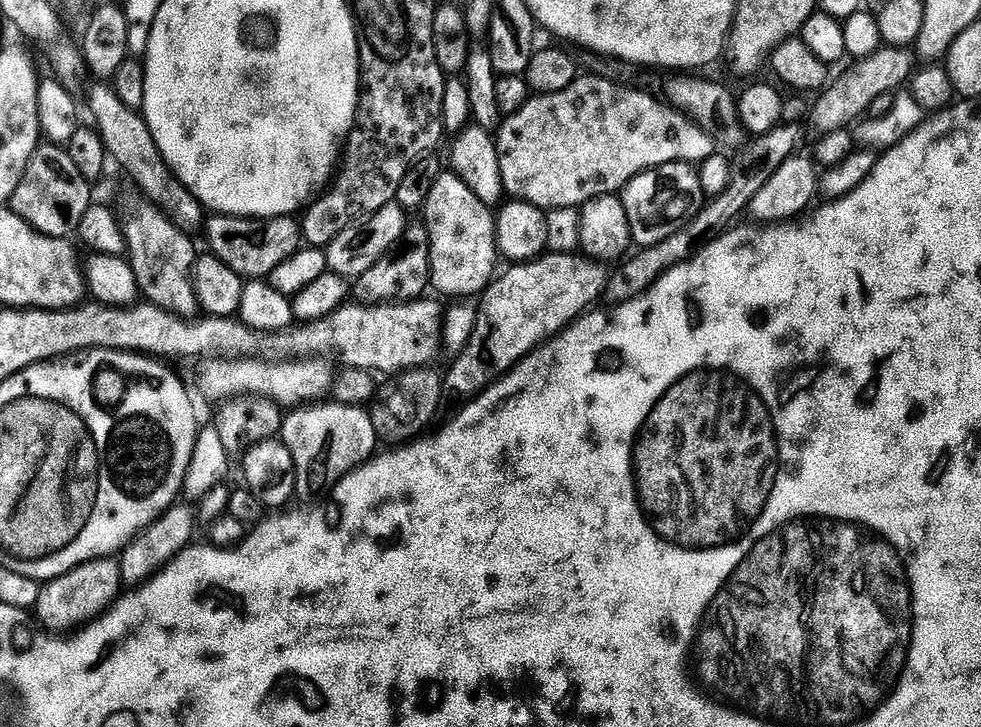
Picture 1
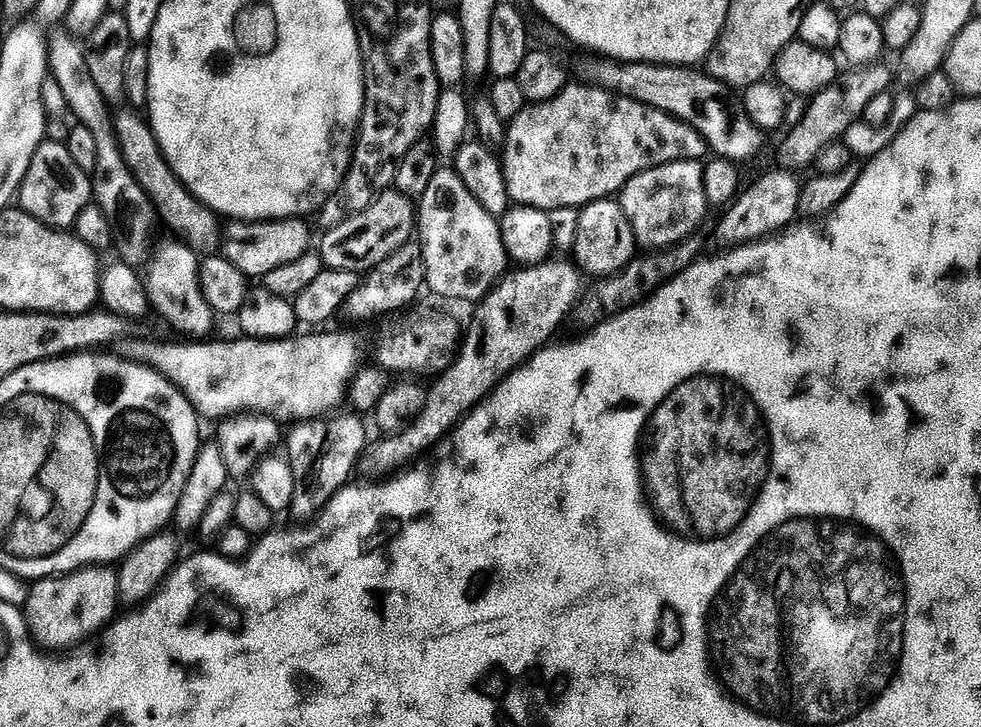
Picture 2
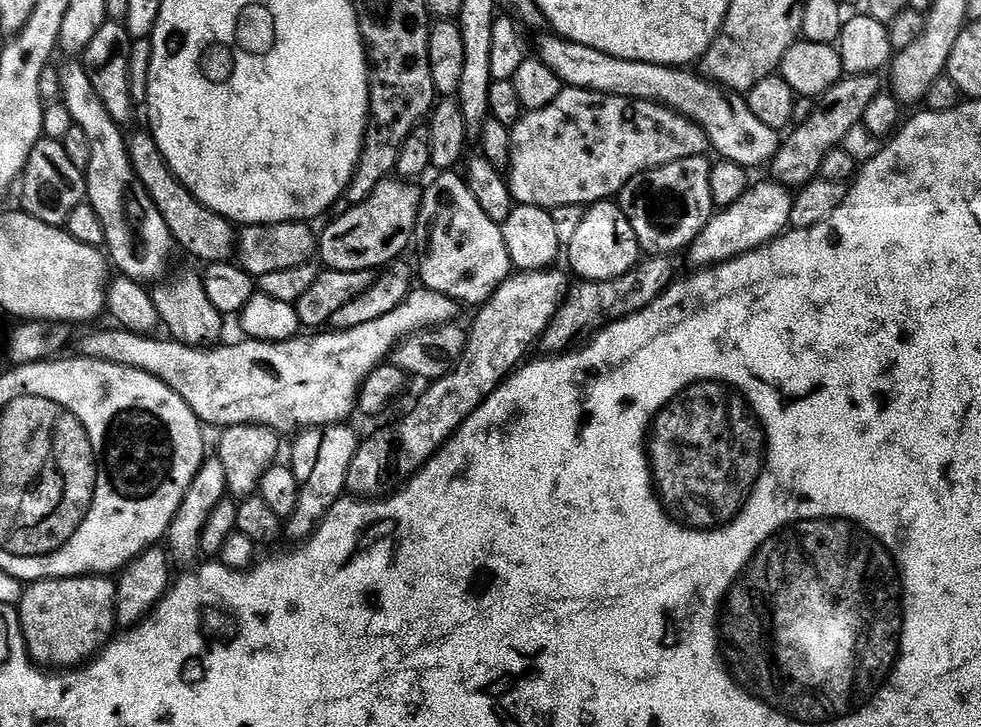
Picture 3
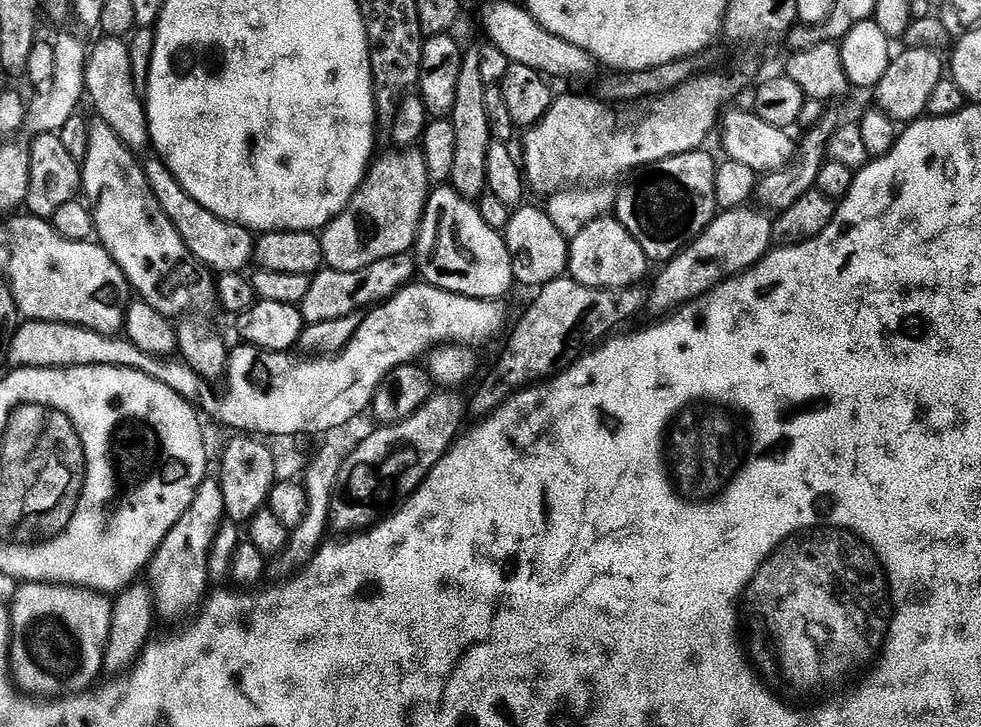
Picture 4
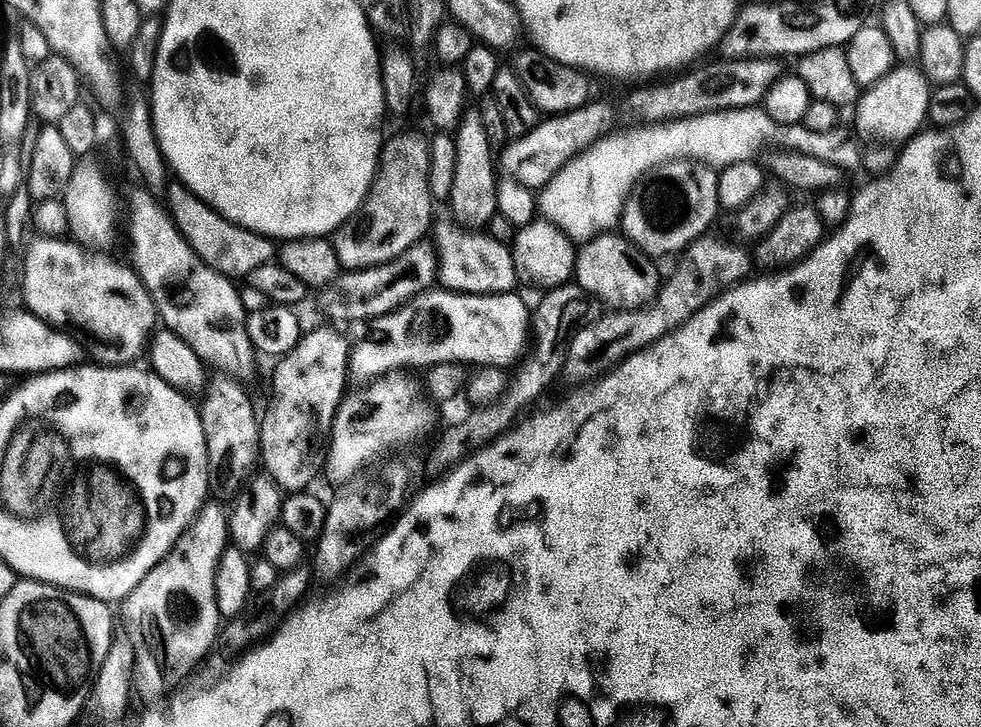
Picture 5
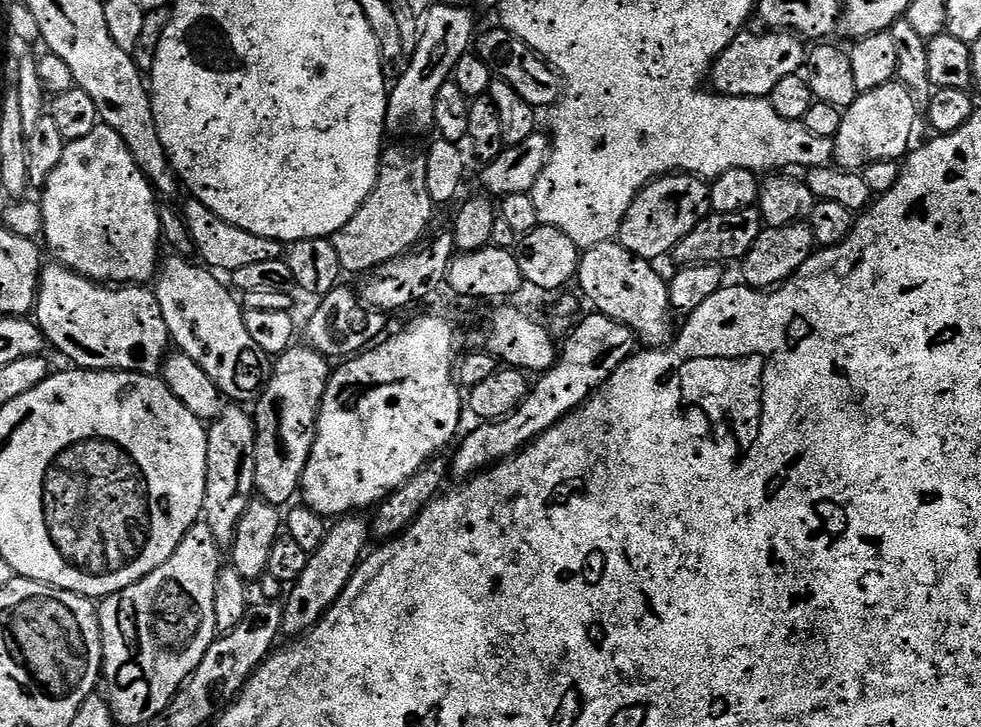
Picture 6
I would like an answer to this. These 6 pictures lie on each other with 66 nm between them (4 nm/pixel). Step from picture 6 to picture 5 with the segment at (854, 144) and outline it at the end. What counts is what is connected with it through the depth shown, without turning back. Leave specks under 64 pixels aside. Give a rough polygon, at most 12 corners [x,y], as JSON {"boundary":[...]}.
{"boundary":[[893,68],[861,95],[857,126],[900,146],[925,127],[933,85]]}

